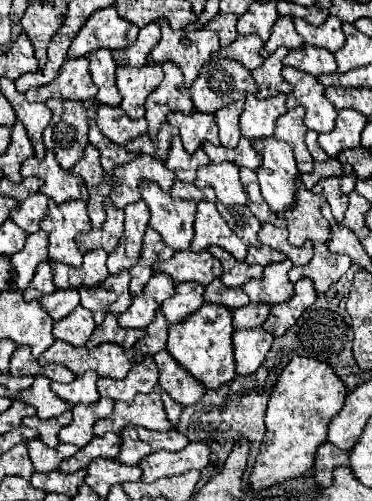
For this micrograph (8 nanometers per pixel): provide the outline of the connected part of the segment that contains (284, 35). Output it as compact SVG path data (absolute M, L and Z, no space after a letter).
M278 17L278 21L274 23L272 27L272 35L270 39L264 43L264 51L270 55L274 53L278 47L288 47L288 49L298 49L304 45L302 37L298 37L296 29L294 29L294 23L292 23L292 17Z

